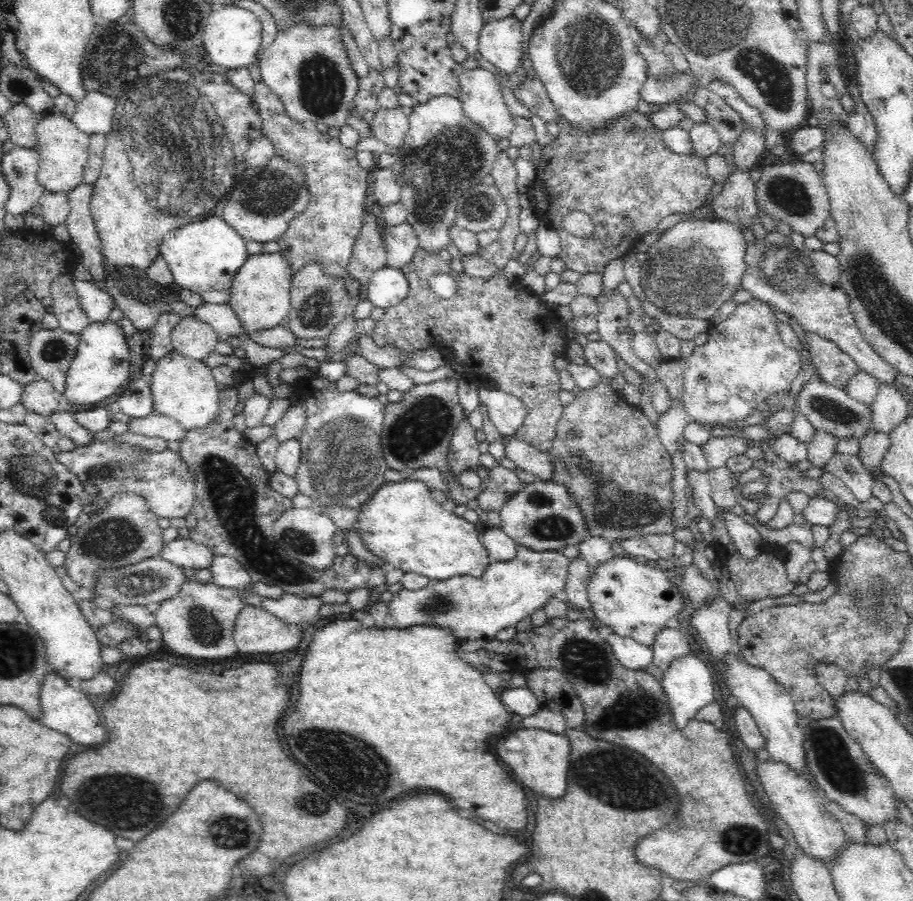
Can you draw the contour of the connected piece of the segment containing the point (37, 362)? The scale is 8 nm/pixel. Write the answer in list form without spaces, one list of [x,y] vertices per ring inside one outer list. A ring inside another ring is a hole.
[[[40,329],[30,338],[29,356],[36,378],[50,381],[58,394],[66,390],[66,374],[76,357],[79,336],[58,329]]]

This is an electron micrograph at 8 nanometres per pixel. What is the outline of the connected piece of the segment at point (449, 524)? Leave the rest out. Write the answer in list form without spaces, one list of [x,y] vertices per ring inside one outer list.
[[[404,478],[400,482],[384,482],[358,509],[355,530],[366,549],[384,560],[388,567],[399,568],[405,573],[415,572],[430,580],[448,580],[453,576],[464,575],[480,578],[489,566],[488,551],[478,539],[473,518],[470,515],[458,517],[448,507],[445,509],[439,496],[418,480]]]

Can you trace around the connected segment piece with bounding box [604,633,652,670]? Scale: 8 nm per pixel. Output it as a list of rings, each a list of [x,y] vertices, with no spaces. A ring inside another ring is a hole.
[[[612,633],[604,640],[612,647],[618,662],[630,670],[643,669],[652,662],[652,649],[638,644],[630,637],[621,637]]]

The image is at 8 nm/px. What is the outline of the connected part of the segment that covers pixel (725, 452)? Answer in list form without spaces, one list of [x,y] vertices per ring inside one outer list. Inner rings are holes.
[[[734,434],[728,437],[710,437],[708,442],[702,444],[700,448],[704,461],[706,461],[706,467],[713,470],[724,467],[731,456],[742,455],[742,452],[749,446],[748,437]]]

